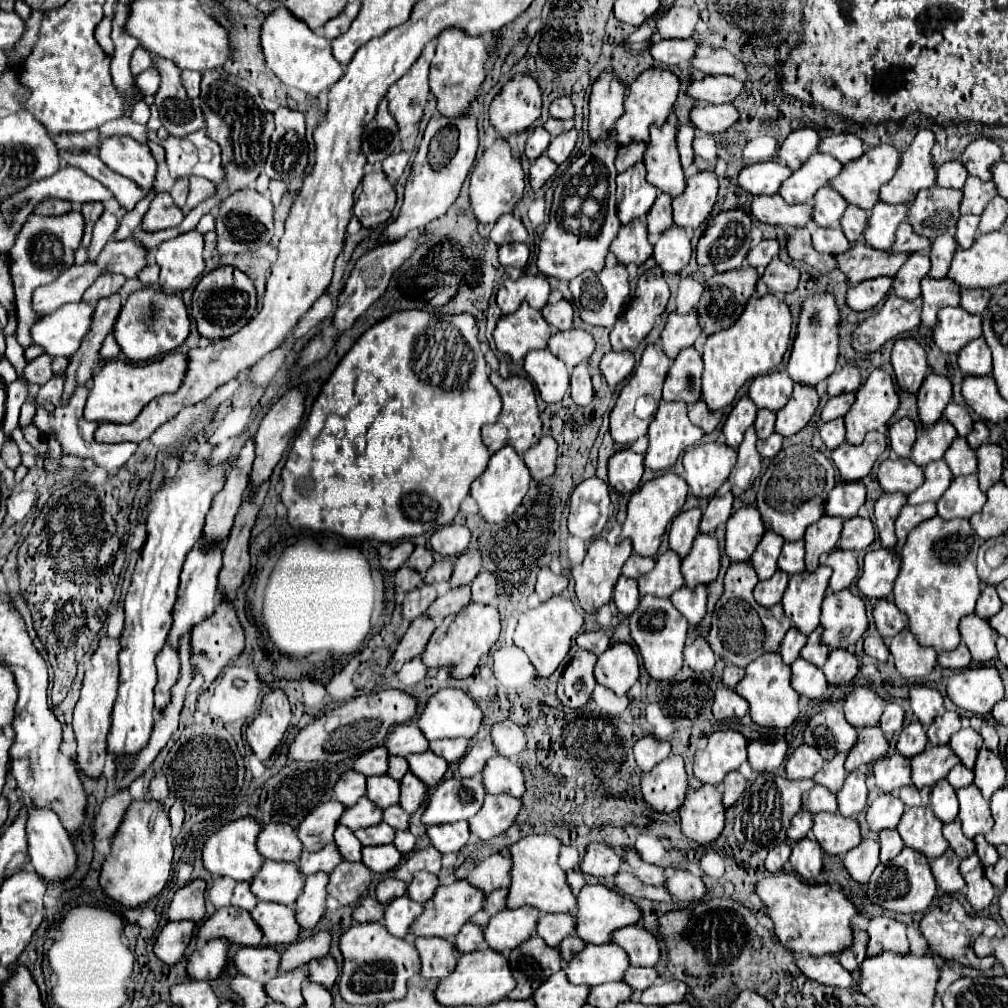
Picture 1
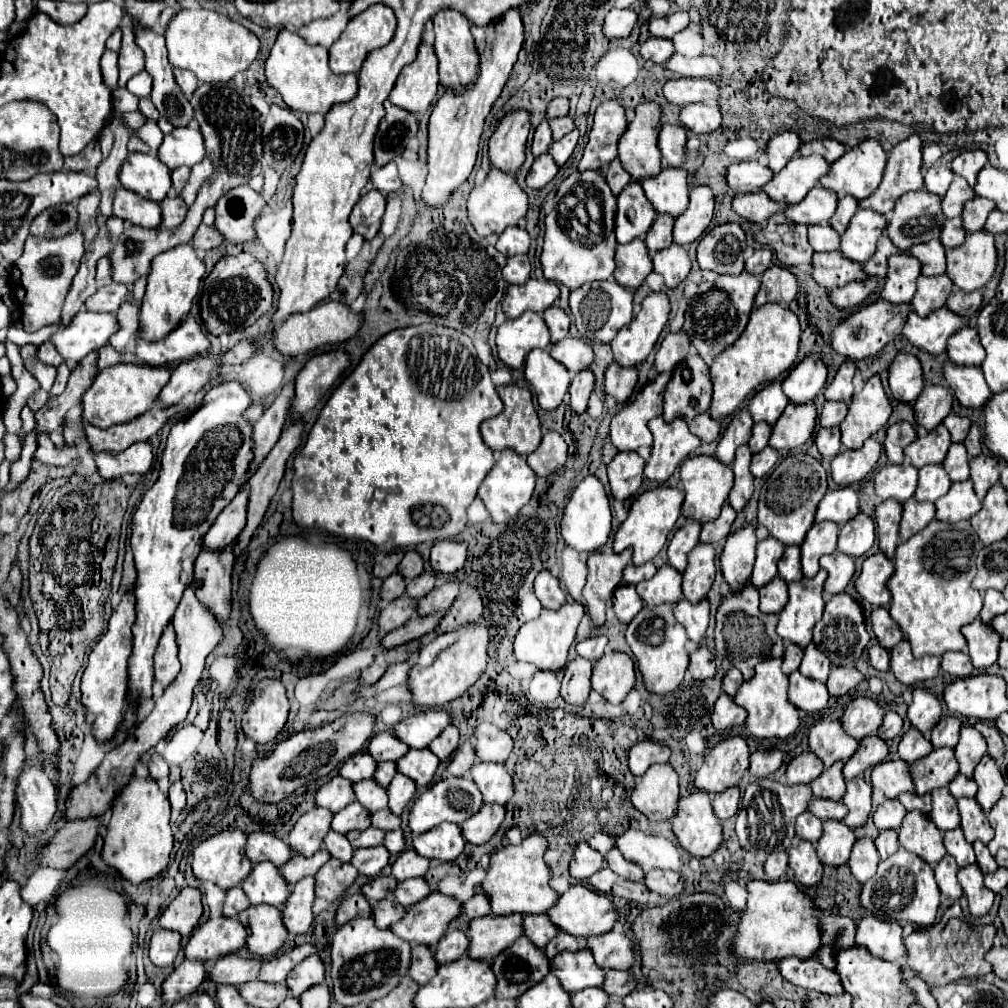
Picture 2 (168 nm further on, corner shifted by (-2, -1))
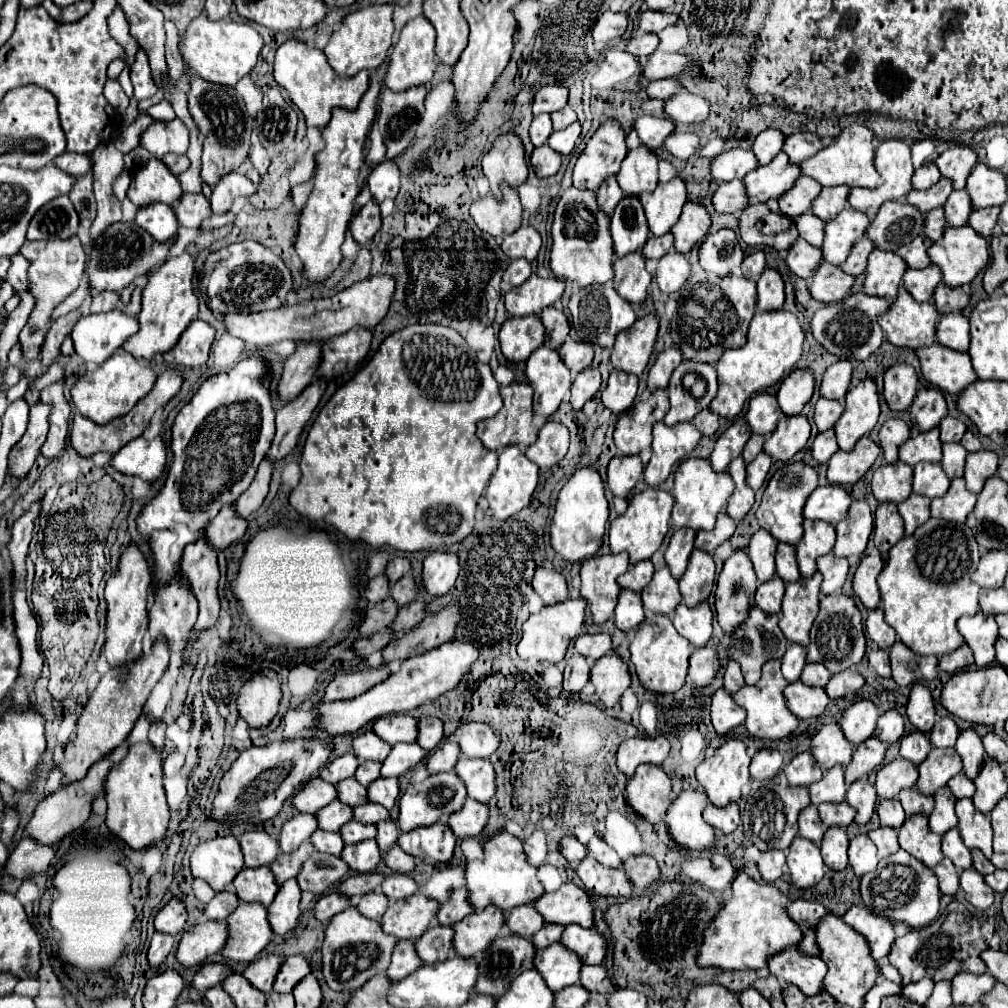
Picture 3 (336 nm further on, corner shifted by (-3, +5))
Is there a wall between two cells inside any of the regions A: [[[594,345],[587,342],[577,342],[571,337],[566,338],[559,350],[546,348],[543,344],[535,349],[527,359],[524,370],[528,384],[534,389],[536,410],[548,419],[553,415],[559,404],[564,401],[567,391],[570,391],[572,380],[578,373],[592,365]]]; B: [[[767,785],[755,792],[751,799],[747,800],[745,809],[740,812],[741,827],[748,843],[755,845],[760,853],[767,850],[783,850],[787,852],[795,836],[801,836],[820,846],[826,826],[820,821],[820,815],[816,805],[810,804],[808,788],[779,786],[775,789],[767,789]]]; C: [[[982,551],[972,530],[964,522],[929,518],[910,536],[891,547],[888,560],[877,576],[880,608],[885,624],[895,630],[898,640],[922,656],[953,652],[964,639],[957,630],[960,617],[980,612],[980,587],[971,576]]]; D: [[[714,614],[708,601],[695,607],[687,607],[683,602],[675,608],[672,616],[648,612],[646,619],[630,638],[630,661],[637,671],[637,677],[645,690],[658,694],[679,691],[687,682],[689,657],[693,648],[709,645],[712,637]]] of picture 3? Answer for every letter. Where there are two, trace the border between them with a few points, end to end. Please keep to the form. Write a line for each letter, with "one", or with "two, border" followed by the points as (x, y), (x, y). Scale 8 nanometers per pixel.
A: two, border (558, 350), (558, 355), (568, 368), (569, 376), (572, 379)
B: two, border (809, 803), (797, 817), (798, 835)
C: one
D: two, border (672, 616), (671, 622), (674, 628), (693, 647)

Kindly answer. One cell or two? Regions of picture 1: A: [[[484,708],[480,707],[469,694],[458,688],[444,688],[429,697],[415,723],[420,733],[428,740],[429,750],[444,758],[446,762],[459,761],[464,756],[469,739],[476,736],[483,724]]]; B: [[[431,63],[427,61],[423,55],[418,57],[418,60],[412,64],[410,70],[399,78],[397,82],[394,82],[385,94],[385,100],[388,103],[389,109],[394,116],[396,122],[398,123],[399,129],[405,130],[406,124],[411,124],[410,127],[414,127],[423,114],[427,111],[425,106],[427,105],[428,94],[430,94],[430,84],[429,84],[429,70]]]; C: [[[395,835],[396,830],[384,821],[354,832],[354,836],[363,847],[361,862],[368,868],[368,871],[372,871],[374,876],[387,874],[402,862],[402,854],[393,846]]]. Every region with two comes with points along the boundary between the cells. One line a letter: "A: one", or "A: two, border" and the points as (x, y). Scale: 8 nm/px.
A: two, border (468, 739), (460, 736), (440, 738), (428, 742)
B: one
C: two, border (392, 843), (377, 845), (363, 847)

